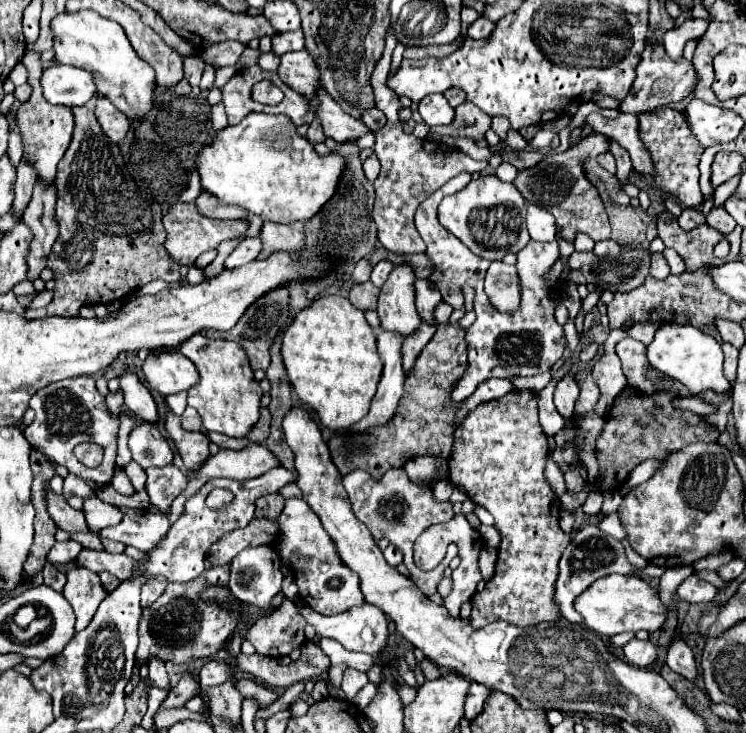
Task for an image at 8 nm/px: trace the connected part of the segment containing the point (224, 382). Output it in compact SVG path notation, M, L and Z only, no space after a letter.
M195 333L191 339L179 345L179 351L189 357L197 371L199 383L189 389L189 407L195 407L203 417L207 431L225 433L229 437L245 437L247 431L257 423L261 387L253 379L253 369L241 345L227 339L209 339L203 333Z

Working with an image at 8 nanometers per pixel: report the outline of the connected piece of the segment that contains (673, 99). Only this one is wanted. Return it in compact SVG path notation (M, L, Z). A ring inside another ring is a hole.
M659 45L657 49L647 47L637 65L637 79L633 83L633 93L629 93L629 97L625 101L621 101L619 113L639 115L639 113L649 113L649 111L667 107L671 103L679 103L685 97L689 97L689 89L693 89L693 81L695 81L693 65L687 59L671 61L665 55L663 45Z

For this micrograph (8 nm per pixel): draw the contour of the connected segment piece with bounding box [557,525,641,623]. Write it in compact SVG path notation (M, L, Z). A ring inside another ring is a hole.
M585 525L579 531L575 531L569 549L565 549L565 553L563 553L561 561L559 561L557 603L561 605L563 619L567 619L571 623L581 623L581 615L573 607L573 601L575 601L577 593L585 591L599 577L605 577L605 575L611 575L611 573L631 575L631 573L641 573L641 571L635 569L633 565L629 565L629 561L625 557L625 551L623 551L623 545L619 543L619 539L615 539L611 535L605 535L595 525Z

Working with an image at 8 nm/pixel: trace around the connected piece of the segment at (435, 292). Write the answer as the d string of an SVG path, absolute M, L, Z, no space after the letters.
M417 279L415 281L415 305L423 321L435 321L433 319L433 309L441 301L441 293L437 285L429 279Z

